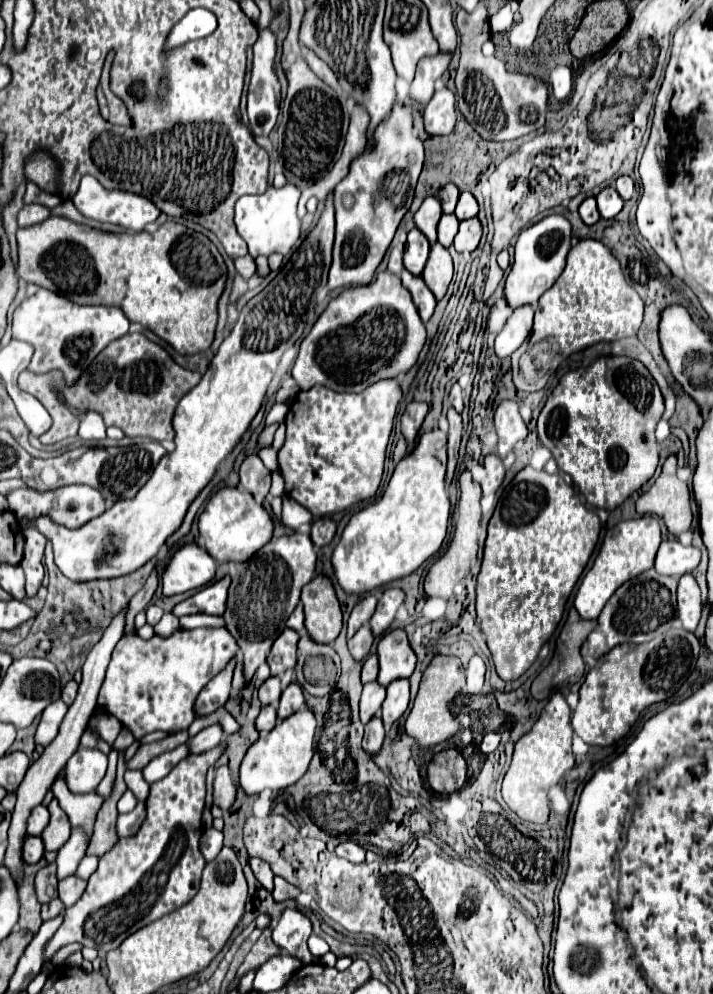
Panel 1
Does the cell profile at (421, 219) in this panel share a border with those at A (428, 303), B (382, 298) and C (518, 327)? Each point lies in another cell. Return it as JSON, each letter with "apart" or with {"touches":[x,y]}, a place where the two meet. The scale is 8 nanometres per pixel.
{"A":"apart","B":"apart","C":"apart"}

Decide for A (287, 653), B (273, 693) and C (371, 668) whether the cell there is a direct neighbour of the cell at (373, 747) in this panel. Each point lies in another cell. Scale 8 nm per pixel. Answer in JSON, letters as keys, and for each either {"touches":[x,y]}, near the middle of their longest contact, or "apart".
{"A":"apart","B":"apart","C":"apart"}

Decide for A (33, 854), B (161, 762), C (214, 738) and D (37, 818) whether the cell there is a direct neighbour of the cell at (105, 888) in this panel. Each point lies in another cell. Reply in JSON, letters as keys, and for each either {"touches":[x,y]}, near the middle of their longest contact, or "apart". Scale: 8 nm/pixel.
{"A":"apart","B":{"touches":[170,771]},"C":{"touches":[207,750]},"D":"apart"}

